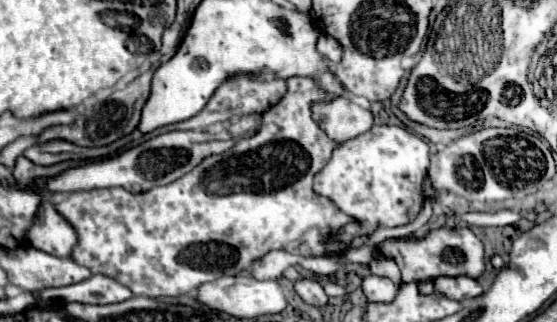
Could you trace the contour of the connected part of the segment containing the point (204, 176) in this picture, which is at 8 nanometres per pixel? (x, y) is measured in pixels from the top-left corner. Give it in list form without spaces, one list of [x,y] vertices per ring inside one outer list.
[[[290,78],[288,92],[276,106],[264,112],[262,126],[254,136],[238,140],[234,148],[224,154],[204,158],[194,170],[166,186],[156,186],[140,194],[124,188],[100,188],[74,192],[56,202],[56,210],[78,234],[78,244],[72,250],[74,262],[86,266],[92,274],[114,278],[130,288],[134,296],[144,294],[158,298],[190,294],[204,282],[230,274],[236,276],[270,250],[286,250],[298,256],[324,256],[322,240],[326,232],[344,226],[344,214],[328,198],[312,192],[312,178],[338,146],[326,138],[310,114],[310,102],[328,98],[326,92],[312,88],[312,78]]]

